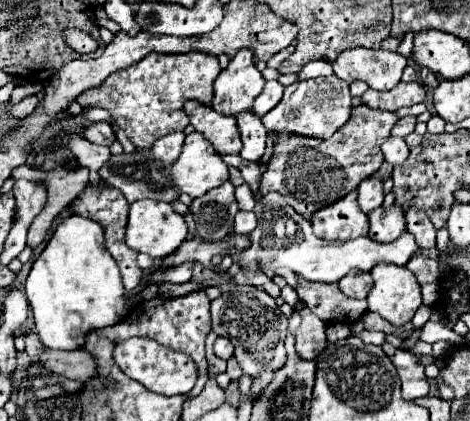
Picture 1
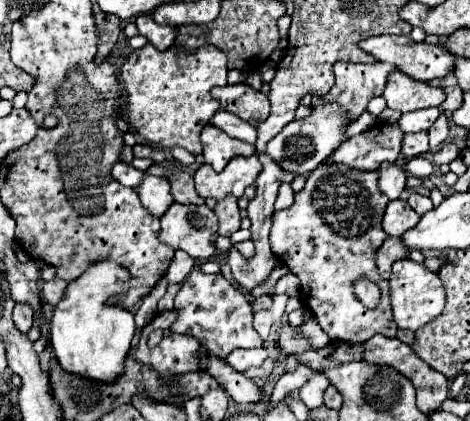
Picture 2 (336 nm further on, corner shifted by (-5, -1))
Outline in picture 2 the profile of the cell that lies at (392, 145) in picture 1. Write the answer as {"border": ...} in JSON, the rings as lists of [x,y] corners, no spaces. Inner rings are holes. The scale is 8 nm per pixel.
{"border":[[[406,133],[402,139],[402,155],[406,159],[428,153],[428,133]]]}

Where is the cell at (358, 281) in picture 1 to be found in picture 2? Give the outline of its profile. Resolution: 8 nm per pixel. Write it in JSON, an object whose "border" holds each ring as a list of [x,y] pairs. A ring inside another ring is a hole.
{"border":[[[388,237],[380,249],[376,251],[376,267],[382,279],[390,277],[390,267],[394,261],[404,259],[408,253],[404,251],[404,243],[400,243],[400,237]]]}

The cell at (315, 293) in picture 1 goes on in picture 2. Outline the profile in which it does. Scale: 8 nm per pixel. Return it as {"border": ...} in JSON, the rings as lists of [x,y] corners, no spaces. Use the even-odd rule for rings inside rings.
{"border":[[[320,165],[312,175],[308,175],[306,185],[300,193],[296,193],[294,203],[288,209],[276,211],[272,217],[272,231],[270,231],[270,247],[272,253],[300,279],[302,285],[302,303],[312,311],[318,325],[328,333],[332,343],[364,343],[376,333],[386,337],[394,337],[398,327],[392,321],[390,313],[390,297],[388,297],[388,283],[376,275],[376,261],[372,255],[376,247],[388,237],[382,229],[382,215],[384,207],[390,201],[386,195],[380,195],[376,187],[376,171],[352,171],[350,167],[336,167],[336,165]],[[358,279],[372,279],[382,293],[378,307],[368,309],[364,307],[358,297],[354,297],[354,283]]]}

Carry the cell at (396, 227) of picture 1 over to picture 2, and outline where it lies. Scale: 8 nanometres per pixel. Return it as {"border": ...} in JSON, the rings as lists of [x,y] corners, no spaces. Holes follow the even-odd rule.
{"border":[[[394,199],[388,203],[386,213],[384,213],[384,221],[382,227],[388,235],[396,235],[400,237],[404,231],[408,231],[408,227],[416,225],[420,221],[420,215],[408,205],[408,201],[404,199]]]}

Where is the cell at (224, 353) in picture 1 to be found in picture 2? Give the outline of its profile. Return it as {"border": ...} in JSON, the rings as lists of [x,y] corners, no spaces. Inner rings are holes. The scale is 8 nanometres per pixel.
{"border":[[[258,347],[258,349],[234,349],[228,357],[226,357],[226,363],[236,369],[236,371],[244,371],[248,367],[254,367],[254,365],[262,365],[262,361],[266,359],[266,349],[264,347]]]}

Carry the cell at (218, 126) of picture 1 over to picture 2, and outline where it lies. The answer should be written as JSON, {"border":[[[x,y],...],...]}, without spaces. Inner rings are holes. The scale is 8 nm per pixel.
{"border":[[[210,123],[204,125],[204,129],[200,133],[200,141],[204,147],[204,153],[202,153],[204,161],[208,165],[212,165],[216,171],[222,171],[232,157],[236,157],[236,155],[250,157],[256,151],[252,145],[226,135],[222,129],[218,129]]]}

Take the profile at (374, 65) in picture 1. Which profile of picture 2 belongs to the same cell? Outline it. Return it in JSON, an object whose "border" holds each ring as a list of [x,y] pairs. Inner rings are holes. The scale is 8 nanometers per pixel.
{"border":[[[334,63],[334,87],[324,95],[328,101],[338,101],[346,111],[348,119],[354,121],[366,109],[368,101],[376,95],[382,95],[386,77],[394,71],[388,63]]]}

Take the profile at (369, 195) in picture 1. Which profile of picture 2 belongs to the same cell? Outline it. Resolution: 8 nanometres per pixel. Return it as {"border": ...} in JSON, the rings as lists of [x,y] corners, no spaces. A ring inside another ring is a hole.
{"border":[[[382,163],[378,173],[380,173],[380,179],[378,179],[380,193],[384,193],[388,199],[398,199],[406,187],[408,175],[404,173],[404,169],[396,163]]]}

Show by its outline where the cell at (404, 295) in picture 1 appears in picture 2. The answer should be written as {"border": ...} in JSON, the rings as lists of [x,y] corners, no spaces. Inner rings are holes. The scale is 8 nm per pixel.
{"border":[[[400,259],[392,265],[390,283],[390,303],[392,303],[392,317],[400,329],[416,331],[428,321],[432,321],[444,309],[444,287],[436,273],[426,269],[424,265],[414,263],[412,259]]]}

